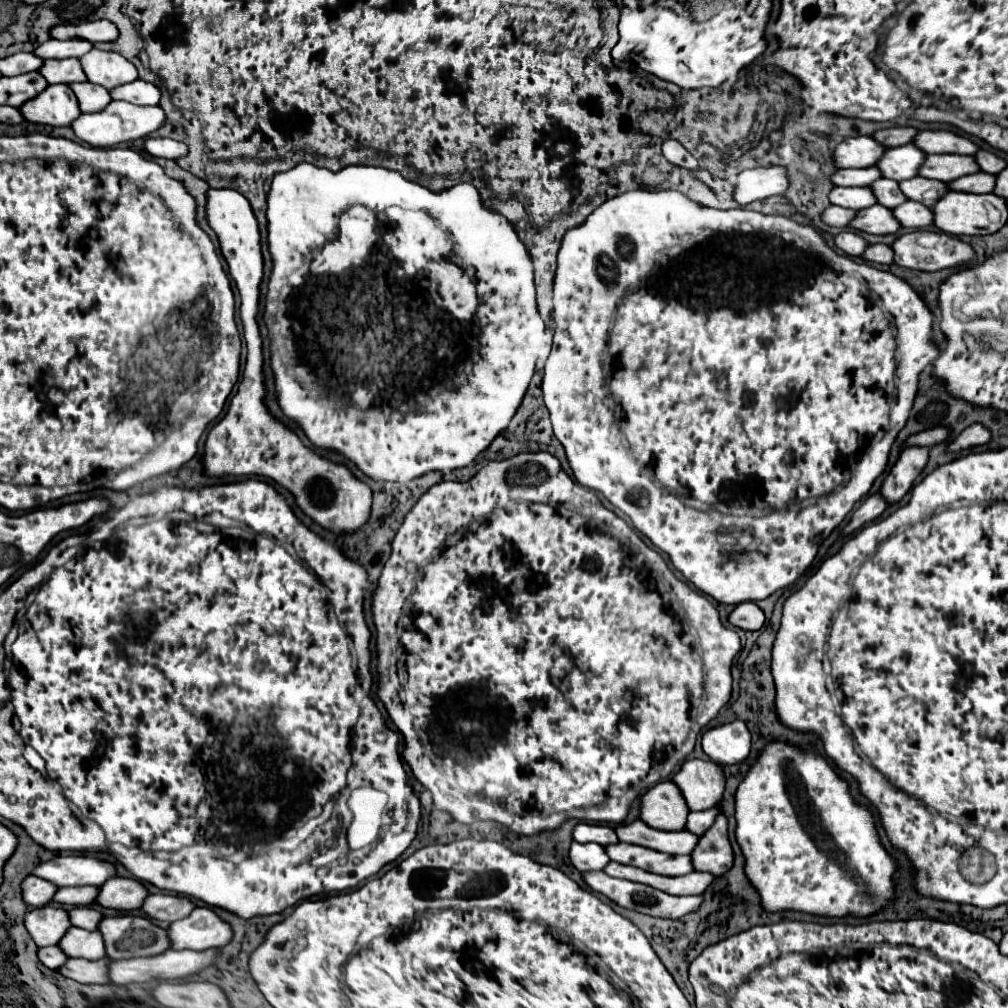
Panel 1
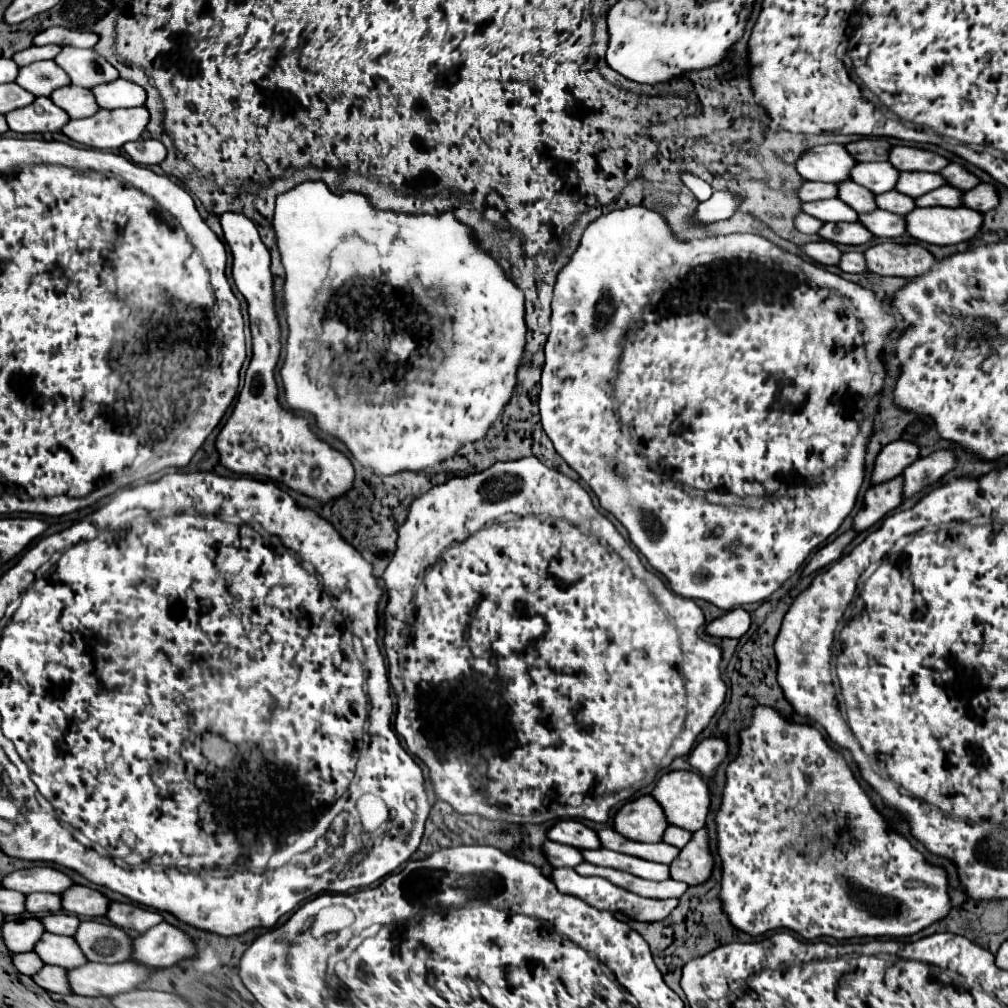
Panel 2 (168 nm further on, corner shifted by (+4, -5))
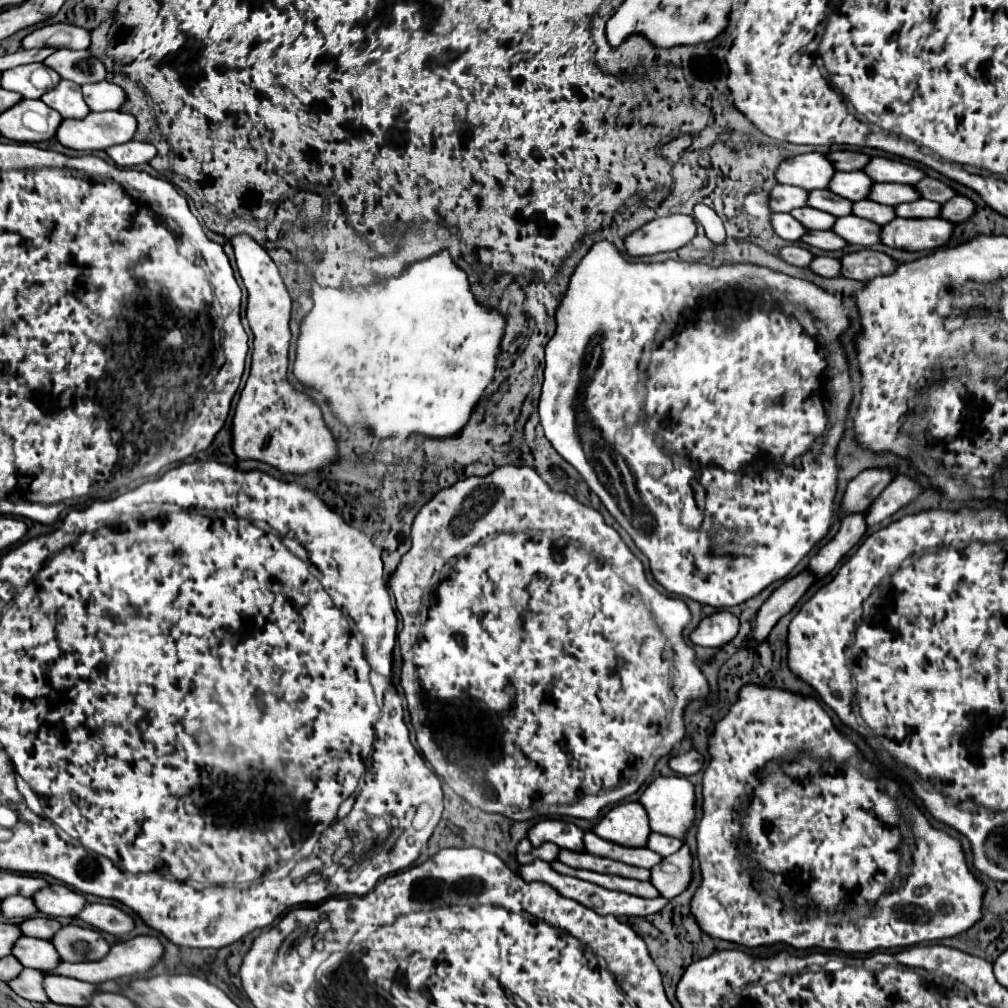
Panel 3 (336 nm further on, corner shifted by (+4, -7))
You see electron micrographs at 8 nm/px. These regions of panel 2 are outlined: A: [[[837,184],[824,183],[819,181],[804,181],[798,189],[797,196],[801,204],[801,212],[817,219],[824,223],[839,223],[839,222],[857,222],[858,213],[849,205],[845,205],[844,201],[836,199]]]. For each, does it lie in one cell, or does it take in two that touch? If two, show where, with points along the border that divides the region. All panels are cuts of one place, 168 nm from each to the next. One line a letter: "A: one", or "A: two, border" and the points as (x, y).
A: two, border (835, 198), (818, 200), (802, 202)

